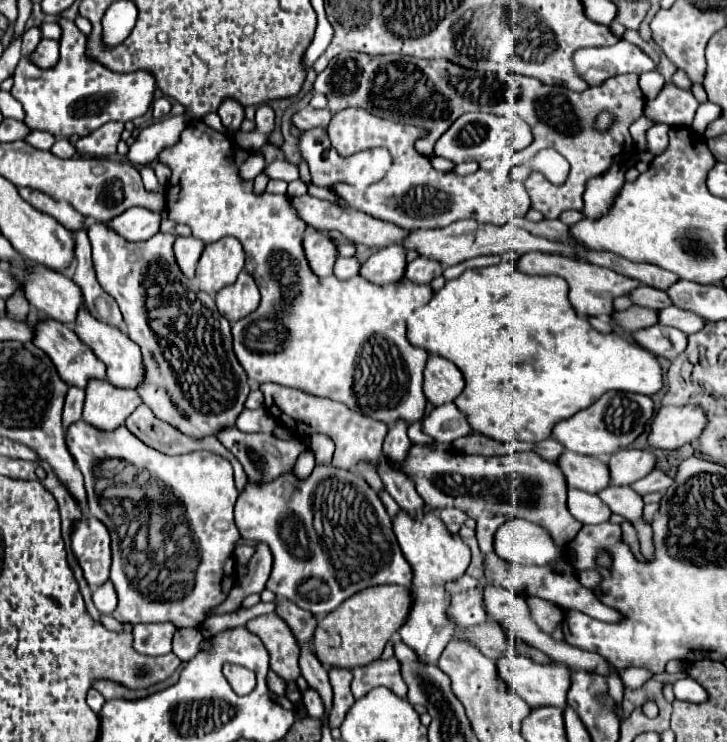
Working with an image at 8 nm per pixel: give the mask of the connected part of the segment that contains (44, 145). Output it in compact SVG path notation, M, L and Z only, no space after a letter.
M31 132L25 142L29 142L31 146L37 146L41 150L51 150L51 146L57 142L57 138L51 134L51 132Z

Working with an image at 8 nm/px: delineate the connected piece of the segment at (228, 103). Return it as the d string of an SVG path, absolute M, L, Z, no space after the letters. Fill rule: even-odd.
M225 98L225 100L221 102L217 114L221 116L223 124L229 128L229 134L227 134L227 136L233 140L235 132L239 130L241 122L243 122L243 118L245 118L245 108L243 108L235 98Z

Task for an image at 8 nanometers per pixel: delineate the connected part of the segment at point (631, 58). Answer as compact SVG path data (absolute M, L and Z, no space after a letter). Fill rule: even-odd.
M619 40L605 48L577 50L575 66L589 86L597 86L617 74L643 74L655 70L655 62L639 46L627 40Z

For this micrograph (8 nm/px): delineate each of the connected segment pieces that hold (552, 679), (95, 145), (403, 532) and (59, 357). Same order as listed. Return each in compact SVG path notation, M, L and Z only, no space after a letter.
M507 656L497 660L499 672L503 676L503 680L511 686L513 692L517 692L531 708L537 706L555 706L564 709L567 705L567 690L569 690L569 674L571 668L559 662L551 662L549 666L541 666L541 664L533 664L533 660L521 658L521 656Z
M109 122L95 132L83 136L77 140L77 152L81 156L107 156L117 152L117 144L121 140L123 132L123 122Z
M425 508L417 516L411 516L405 510L399 510L393 518L393 532L397 536L397 542L403 550L403 556L413 566L413 596L415 604L411 608L411 614L407 622L399 628L401 640L415 650L417 658L423 664L437 664L441 652L445 650L449 638L455 632L455 626L445 618L445 606L447 606L447 594L443 590L443 584L447 580L455 580L461 574L465 574L471 552L459 538L459 534L451 534L441 518L435 514L435 510Z
M41 318L37 322L37 326L33 326L33 344L37 348L41 348L55 364L59 376L69 382L71 386L87 386L87 380L89 378L105 378L105 366L103 362L89 350L89 346L85 346L77 334L67 328L65 324L57 322L57 320L51 320L51 318Z

